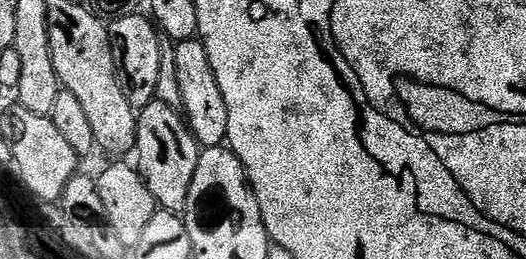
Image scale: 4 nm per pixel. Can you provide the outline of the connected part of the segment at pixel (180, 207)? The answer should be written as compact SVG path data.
M156 98L151 100L138 112L138 133L134 147L138 156L138 173L144 178L148 190L152 190L155 205L168 212L185 213L200 145L190 133L183 113Z

